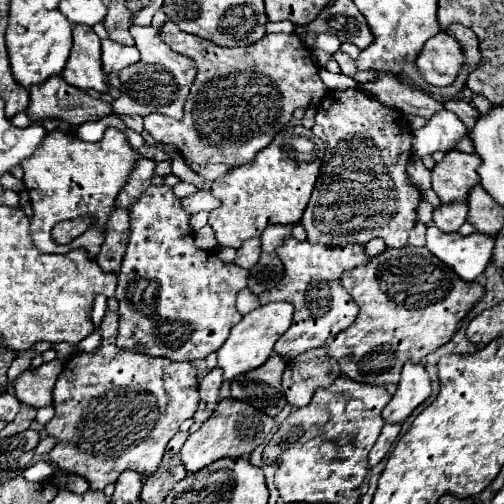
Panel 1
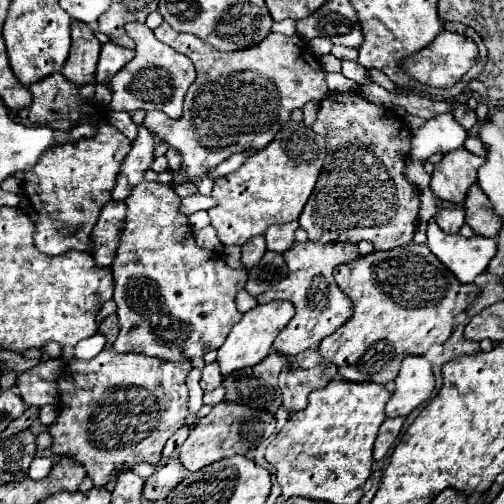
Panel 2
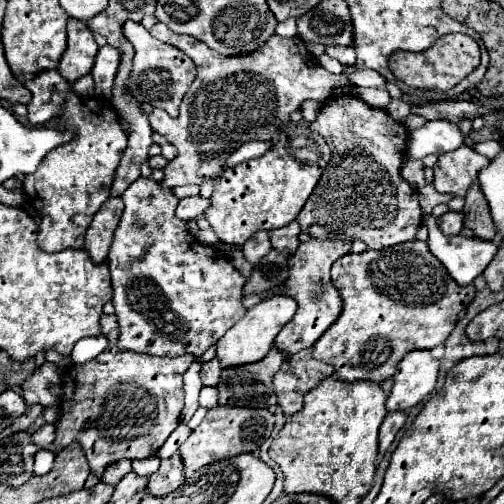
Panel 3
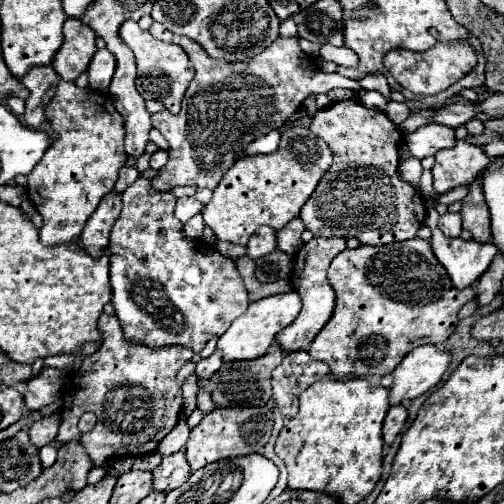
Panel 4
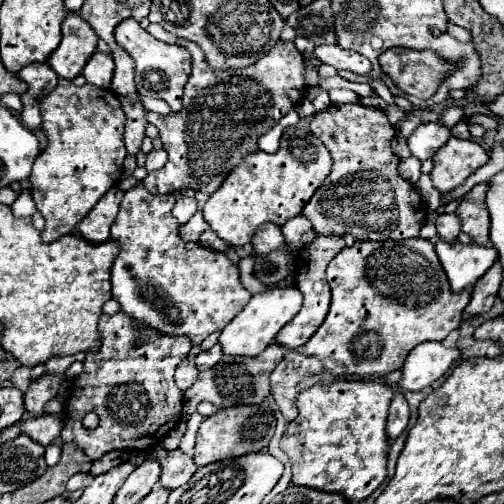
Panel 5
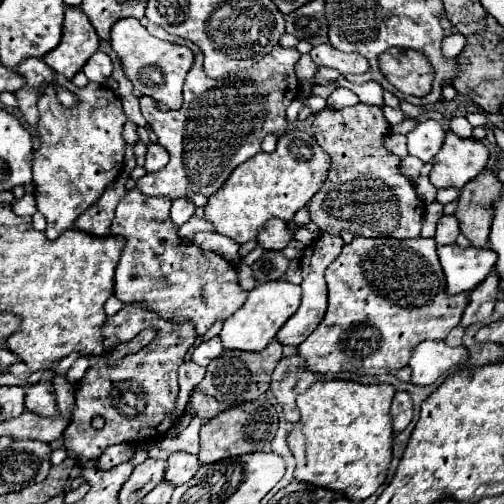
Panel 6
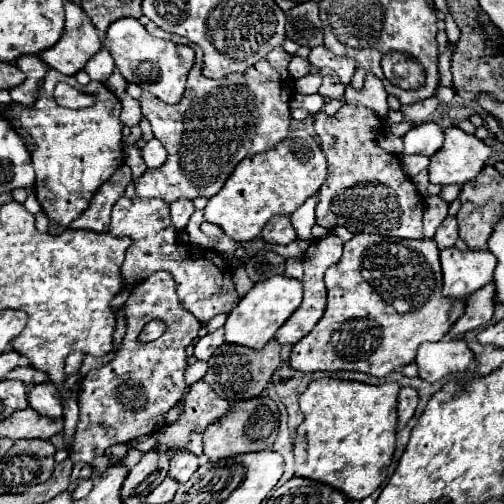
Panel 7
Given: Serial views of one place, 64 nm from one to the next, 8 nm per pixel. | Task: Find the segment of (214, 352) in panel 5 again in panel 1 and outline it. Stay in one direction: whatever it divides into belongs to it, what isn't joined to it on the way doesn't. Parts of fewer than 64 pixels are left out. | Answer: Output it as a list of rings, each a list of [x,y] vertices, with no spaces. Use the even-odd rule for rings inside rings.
[[[220,368],[210,370],[210,372],[204,376],[204,380],[200,382],[200,398],[208,404],[208,408],[214,408],[214,406],[220,402],[218,390],[220,390],[222,382],[224,382],[224,378],[222,378]]]

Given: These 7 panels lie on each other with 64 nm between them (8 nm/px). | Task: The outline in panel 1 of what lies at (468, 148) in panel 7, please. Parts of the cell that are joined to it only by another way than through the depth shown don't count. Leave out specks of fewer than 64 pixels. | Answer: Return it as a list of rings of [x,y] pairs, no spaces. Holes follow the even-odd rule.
[[[450,150],[444,160],[432,168],[432,190],[444,204],[466,202],[470,190],[480,184],[476,174],[478,166],[480,158],[476,154]]]

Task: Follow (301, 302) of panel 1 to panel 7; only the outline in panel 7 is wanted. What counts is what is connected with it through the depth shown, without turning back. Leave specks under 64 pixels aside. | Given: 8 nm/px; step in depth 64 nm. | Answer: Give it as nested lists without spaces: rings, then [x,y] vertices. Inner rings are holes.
[[[328,234],[324,240],[314,240],[308,250],[302,256],[302,264],[304,264],[304,300],[300,304],[300,308],[286,320],[284,326],[280,326],[280,330],[276,332],[276,340],[280,344],[296,344],[300,342],[322,318],[324,310],[326,310],[326,286],[324,286],[324,272],[328,266],[332,266],[334,262],[338,262],[342,256],[342,240],[336,234]]]

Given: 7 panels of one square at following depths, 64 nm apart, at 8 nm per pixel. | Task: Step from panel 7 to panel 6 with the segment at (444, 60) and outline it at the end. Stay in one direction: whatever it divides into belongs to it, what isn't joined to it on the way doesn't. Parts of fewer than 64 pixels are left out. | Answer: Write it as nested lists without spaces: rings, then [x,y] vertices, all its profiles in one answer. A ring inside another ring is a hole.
[[[457,31],[445,37],[444,42],[442,42],[442,52],[446,58],[456,57],[462,51],[465,44],[466,38]]]

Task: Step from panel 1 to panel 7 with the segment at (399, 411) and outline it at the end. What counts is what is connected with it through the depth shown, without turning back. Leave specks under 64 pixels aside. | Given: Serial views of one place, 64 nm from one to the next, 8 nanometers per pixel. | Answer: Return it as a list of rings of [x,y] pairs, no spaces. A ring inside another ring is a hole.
[[[440,340],[424,342],[414,362],[418,364],[418,376],[426,382],[438,382],[440,378],[456,372],[466,372],[474,364],[474,354],[464,340]]]

